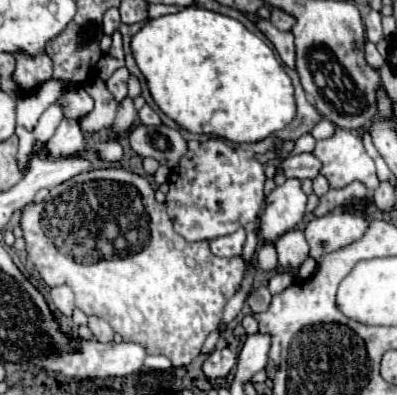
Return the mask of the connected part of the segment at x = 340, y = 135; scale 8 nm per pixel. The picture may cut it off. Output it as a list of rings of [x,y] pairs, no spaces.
[[[336,129],[334,137],[322,139],[322,141],[316,143],[314,155],[322,161],[322,165],[324,165],[322,167],[322,175],[330,181],[330,187],[332,189],[340,189],[342,185],[348,185],[350,181],[362,181],[370,191],[374,191],[380,185],[380,181],[376,177],[374,161],[366,153],[366,149],[362,145],[362,137],[358,133]]]

